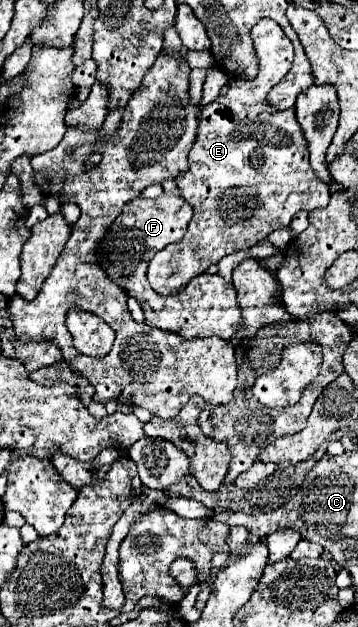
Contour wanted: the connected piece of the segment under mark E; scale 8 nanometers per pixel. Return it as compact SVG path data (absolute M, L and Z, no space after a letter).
M268 18L260 20L252 28L252 40L260 58L258 76L250 82L230 82L226 96L220 96L202 108L198 136L190 150L190 170L176 180L182 198L194 208L194 216L186 236L180 242L160 250L148 264L148 282L162 296L180 292L194 276L204 274L210 264L218 264L226 254L248 250L264 240L270 232L288 226L298 210L326 208L330 200L330 190L326 190L326 184L318 180L316 172L310 168L306 138L302 136L294 108L276 110L268 104L270 88L274 88L288 74L294 60L292 42L284 36L282 28Z

